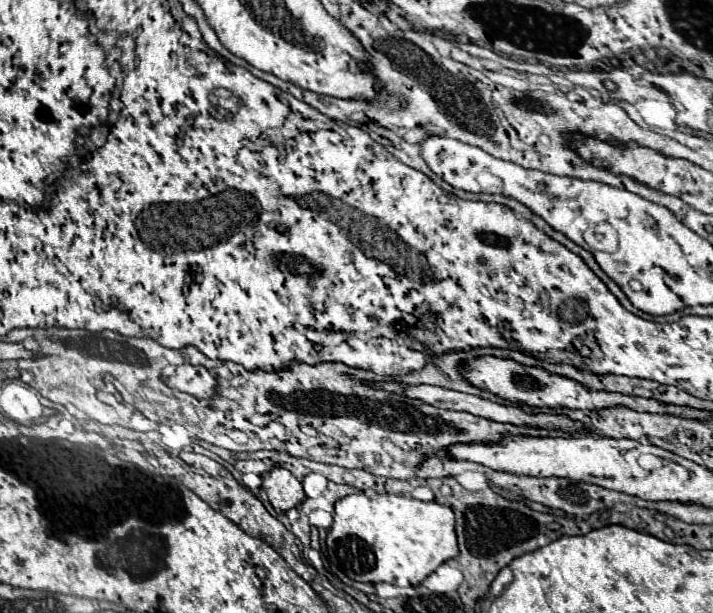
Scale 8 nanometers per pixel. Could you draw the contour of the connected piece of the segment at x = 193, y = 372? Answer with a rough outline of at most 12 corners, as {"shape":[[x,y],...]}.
{"shape":[[176,366],[162,376],[170,388],[194,398],[214,398],[216,378],[204,366]]}

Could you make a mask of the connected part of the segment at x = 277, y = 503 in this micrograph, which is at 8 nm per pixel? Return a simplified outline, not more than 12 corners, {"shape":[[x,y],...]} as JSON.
{"shape":[[286,468],[262,474],[262,488],[278,514],[306,500]]}

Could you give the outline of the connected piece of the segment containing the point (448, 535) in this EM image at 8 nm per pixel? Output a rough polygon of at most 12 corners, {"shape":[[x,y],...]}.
{"shape":[[338,500],[328,560],[356,582],[418,586],[460,554],[438,502]]}

